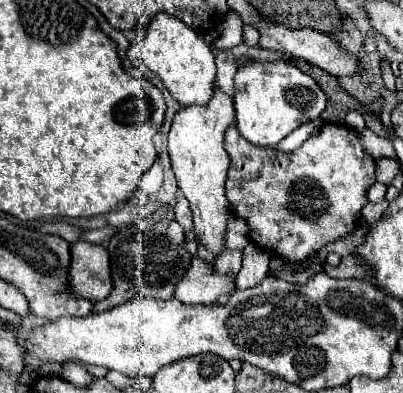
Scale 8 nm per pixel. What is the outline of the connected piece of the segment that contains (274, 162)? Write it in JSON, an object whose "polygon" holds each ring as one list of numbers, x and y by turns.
{"polygon":[[326,123,300,149,290,153,256,147,248,143,234,125,230,125,224,137,224,149,230,155,226,197,232,213,246,219,250,227,248,235,254,243,290,263,304,261,328,243,334,243,352,233,360,221,362,207,368,203,368,189,376,181,374,159,360,145,360,135,346,125]]}

